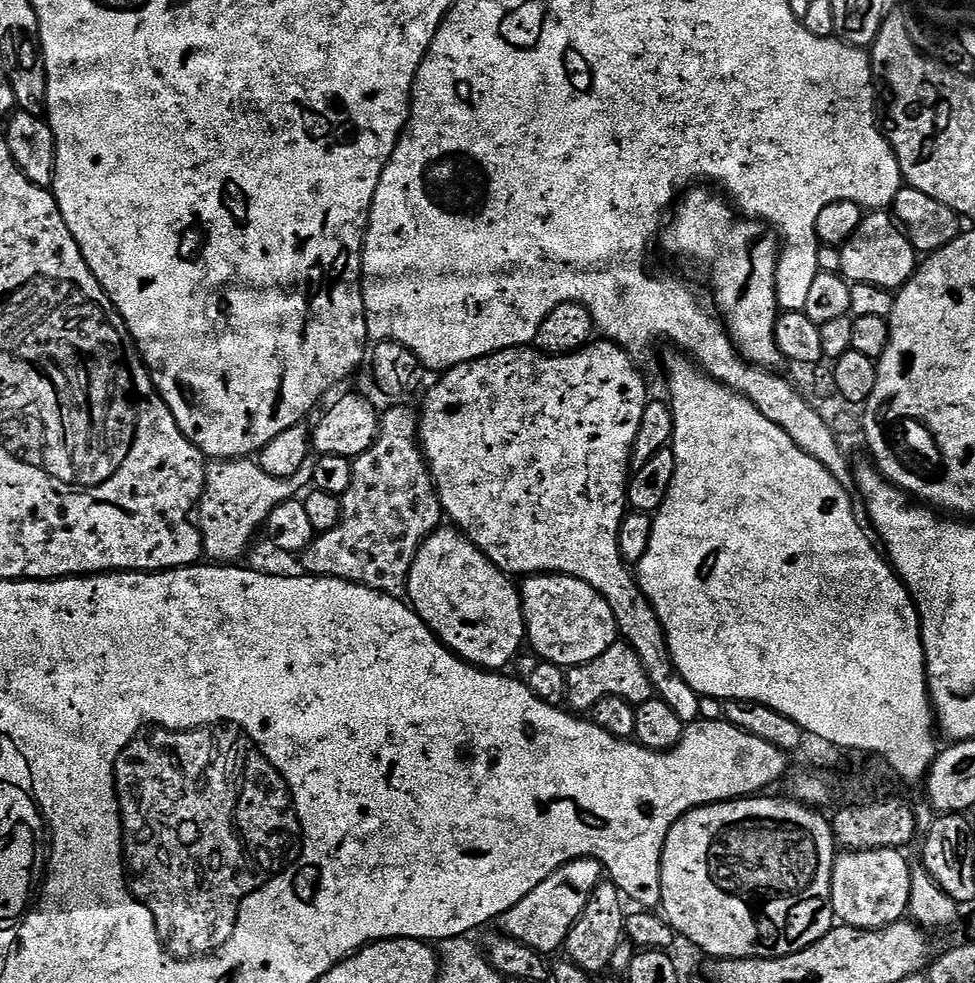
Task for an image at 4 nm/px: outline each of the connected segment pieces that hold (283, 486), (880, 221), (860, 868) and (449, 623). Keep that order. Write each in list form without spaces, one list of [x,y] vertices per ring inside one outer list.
[[[252,458],[212,460],[205,467],[204,489],[198,501],[198,527],[200,540],[204,544],[204,556],[224,566],[243,561],[240,559],[247,554],[256,531],[259,528],[261,531],[267,525],[268,515],[274,506],[278,506],[281,500],[297,499],[309,484],[310,472],[307,467],[298,470],[293,477],[274,478],[266,474]]]
[[[876,210],[865,215],[858,230],[854,230],[854,234],[840,248],[840,257],[842,266],[839,275],[845,280],[852,284],[869,284],[889,290],[899,290],[918,267],[915,246],[908,240],[904,229],[884,210]]]
[[[898,848],[841,851],[832,866],[832,915],[850,928],[885,928],[909,915],[910,860]]]
[[[441,526],[422,542],[410,566],[406,596],[428,629],[461,660],[481,670],[504,670],[526,644],[520,589],[511,582],[463,532]]]

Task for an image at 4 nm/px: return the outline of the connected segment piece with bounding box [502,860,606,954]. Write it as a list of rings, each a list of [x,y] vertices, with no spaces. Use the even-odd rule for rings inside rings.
[[[572,860],[563,864],[546,882],[542,882],[522,902],[518,902],[502,917],[502,930],[505,937],[519,940],[526,947],[541,954],[559,953],[564,947],[566,938],[578,922],[582,910],[586,910],[586,902],[594,894],[594,890],[605,879],[606,870],[598,860]]]

